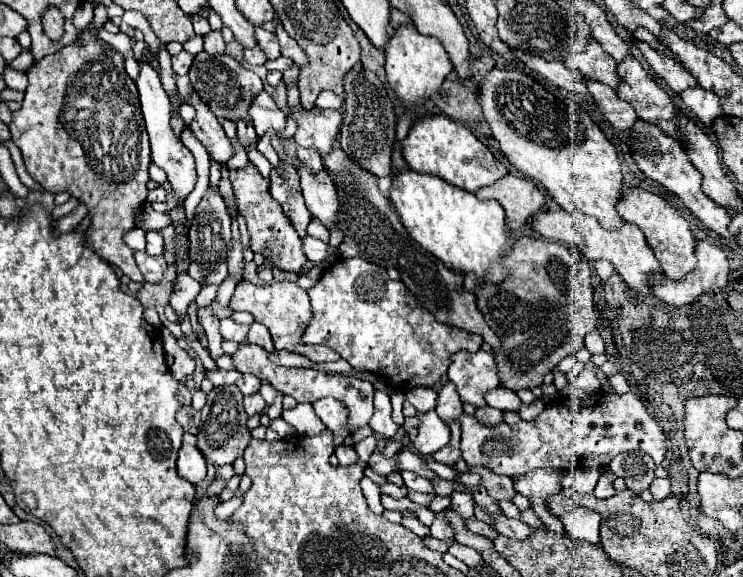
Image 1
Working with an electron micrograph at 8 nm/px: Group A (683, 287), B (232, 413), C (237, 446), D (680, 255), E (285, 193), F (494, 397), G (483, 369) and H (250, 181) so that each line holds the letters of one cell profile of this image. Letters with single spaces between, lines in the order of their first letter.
A
B C
D
E
F
G
H

